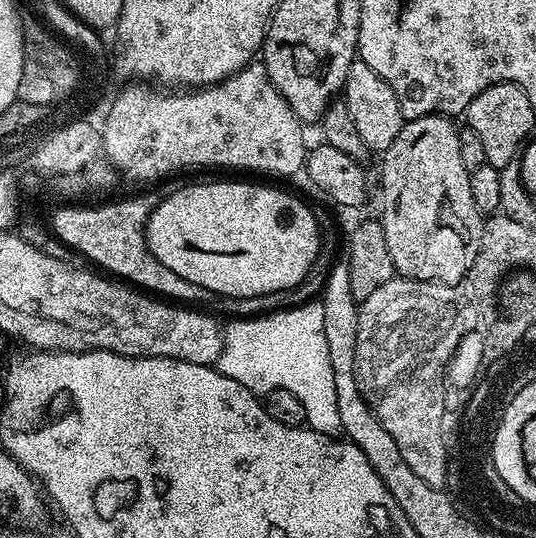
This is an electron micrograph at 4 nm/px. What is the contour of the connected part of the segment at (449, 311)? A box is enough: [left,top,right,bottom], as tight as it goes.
[354,277,471,487]

